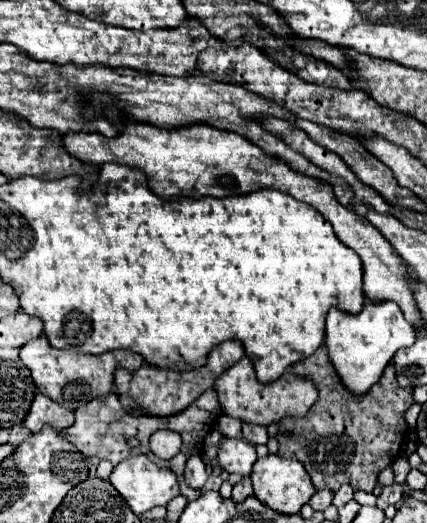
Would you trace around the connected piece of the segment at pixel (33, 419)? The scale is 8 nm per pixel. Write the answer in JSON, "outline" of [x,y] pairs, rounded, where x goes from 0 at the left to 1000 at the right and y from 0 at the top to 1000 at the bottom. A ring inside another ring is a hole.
{"outline":[[[84,753],[75,765],[75,776],[66,784],[66,795],[56,799],[56,815],[70,826],[94,826],[94,818],[103,811],[131,818],[131,822],[150,822],[173,807],[173,788],[131,772],[126,765],[117,765],[103,753]]]}

